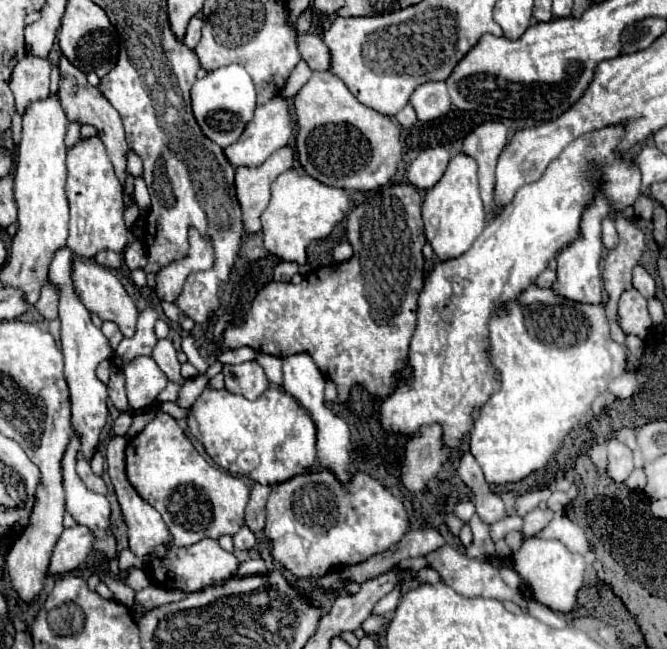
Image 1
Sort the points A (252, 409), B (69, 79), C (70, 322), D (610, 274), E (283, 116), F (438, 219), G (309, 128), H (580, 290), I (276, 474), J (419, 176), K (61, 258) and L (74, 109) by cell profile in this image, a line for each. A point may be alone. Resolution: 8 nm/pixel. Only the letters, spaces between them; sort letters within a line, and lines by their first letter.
A I
B L
C K
D
E
F
G
H
J

